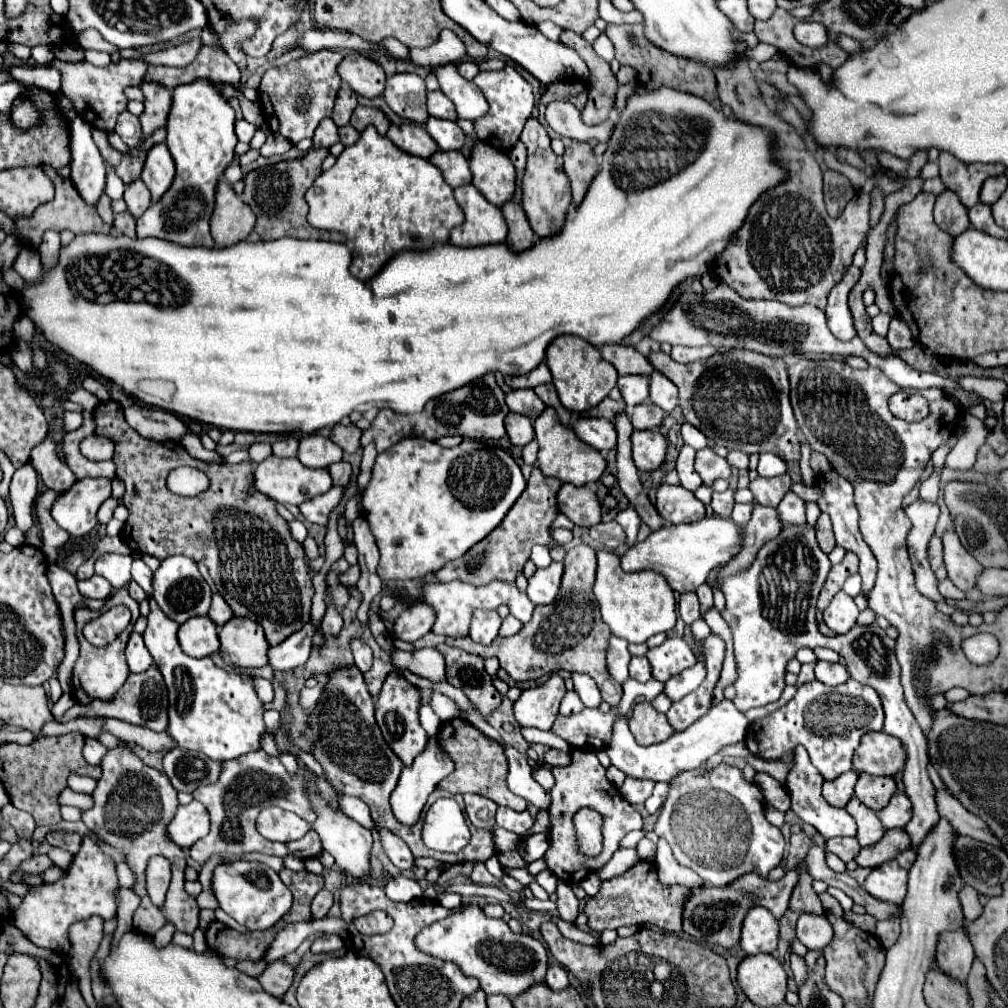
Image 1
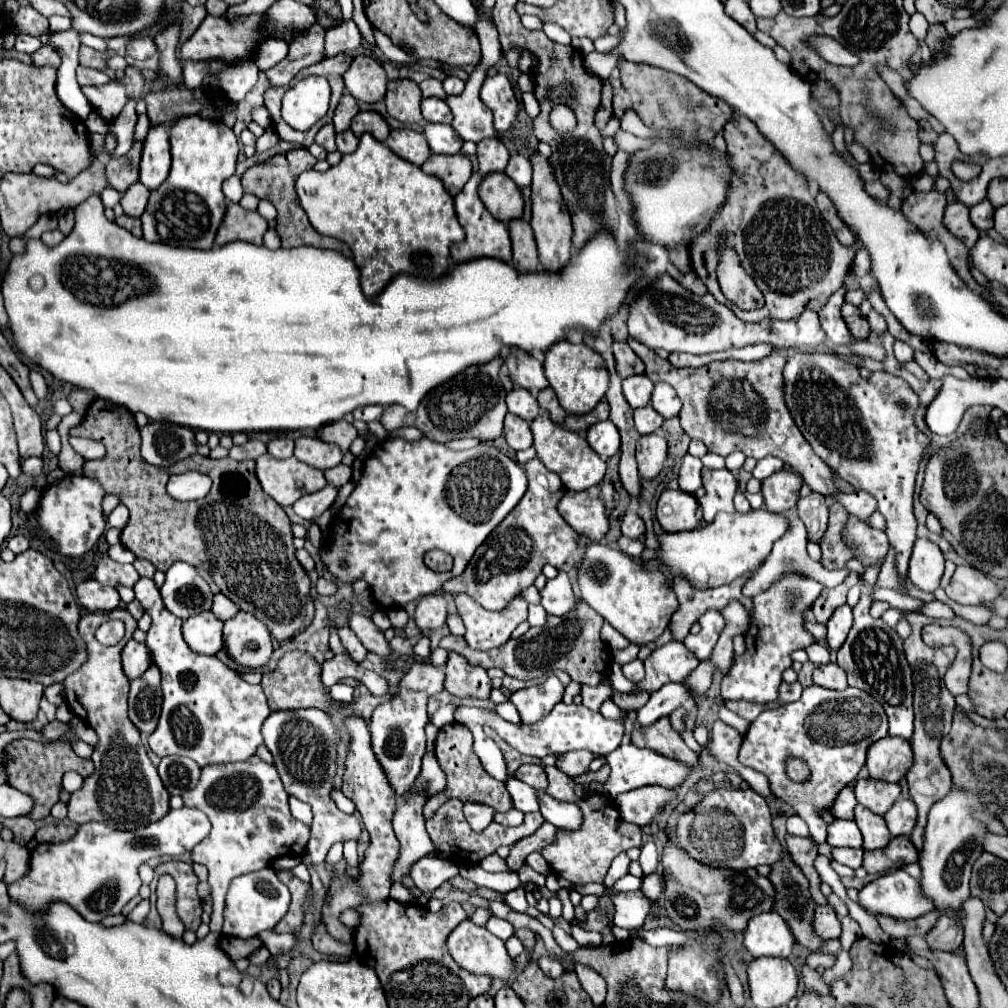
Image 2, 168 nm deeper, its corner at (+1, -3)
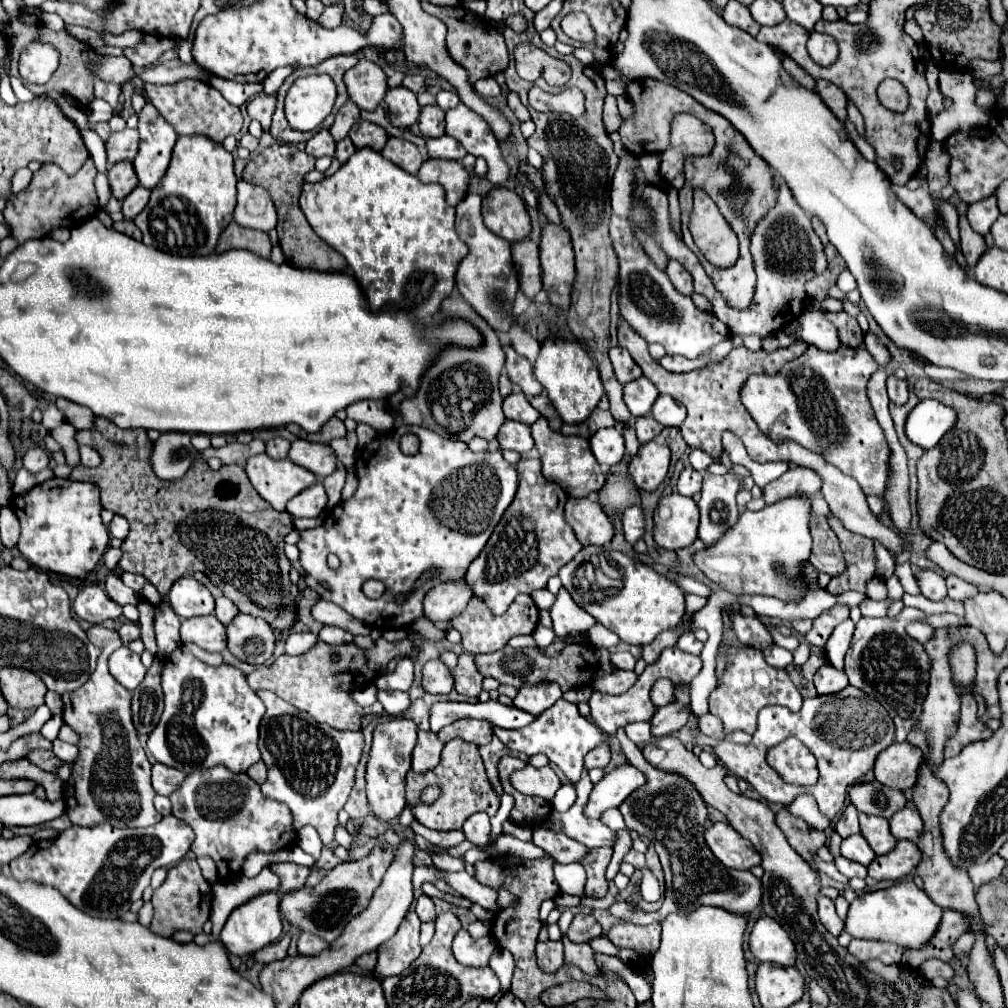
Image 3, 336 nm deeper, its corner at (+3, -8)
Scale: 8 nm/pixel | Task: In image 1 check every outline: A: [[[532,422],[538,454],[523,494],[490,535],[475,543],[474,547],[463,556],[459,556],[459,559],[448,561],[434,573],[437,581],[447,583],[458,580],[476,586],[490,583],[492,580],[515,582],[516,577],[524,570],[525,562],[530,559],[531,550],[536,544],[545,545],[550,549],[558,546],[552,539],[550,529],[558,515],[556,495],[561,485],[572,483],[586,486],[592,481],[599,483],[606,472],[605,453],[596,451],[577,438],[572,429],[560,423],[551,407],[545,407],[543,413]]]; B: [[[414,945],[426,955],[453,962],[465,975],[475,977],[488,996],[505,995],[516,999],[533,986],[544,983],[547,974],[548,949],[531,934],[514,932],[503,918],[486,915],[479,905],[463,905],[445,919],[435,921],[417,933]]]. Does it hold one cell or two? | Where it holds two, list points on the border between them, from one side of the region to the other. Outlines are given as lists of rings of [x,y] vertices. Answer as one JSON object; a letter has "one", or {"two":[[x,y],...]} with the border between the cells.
{"A":{"two":[[537,463],[537,467],[544,474],[557,478],[562,483]]},"B":"one"}

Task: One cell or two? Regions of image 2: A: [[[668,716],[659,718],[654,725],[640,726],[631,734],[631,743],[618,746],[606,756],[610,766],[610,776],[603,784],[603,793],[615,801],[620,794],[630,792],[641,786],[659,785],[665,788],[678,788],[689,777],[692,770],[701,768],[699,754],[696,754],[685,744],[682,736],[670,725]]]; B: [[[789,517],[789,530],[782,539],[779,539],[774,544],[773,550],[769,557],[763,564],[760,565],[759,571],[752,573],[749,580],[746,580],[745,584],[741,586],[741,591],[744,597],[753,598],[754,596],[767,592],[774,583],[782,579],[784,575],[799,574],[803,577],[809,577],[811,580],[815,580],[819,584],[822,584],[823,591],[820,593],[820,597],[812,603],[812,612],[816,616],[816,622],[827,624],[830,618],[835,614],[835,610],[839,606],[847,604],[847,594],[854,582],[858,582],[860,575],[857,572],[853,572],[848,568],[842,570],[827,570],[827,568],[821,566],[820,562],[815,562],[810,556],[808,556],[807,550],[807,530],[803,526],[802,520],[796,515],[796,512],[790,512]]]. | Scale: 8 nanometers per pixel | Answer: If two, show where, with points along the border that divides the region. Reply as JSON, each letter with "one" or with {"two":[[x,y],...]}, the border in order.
{"A":{"two":[[630,743],[641,748],[652,749],[662,756],[679,760],[691,770]]},"B":{"two":[[851,571],[837,585],[823,589]]}}

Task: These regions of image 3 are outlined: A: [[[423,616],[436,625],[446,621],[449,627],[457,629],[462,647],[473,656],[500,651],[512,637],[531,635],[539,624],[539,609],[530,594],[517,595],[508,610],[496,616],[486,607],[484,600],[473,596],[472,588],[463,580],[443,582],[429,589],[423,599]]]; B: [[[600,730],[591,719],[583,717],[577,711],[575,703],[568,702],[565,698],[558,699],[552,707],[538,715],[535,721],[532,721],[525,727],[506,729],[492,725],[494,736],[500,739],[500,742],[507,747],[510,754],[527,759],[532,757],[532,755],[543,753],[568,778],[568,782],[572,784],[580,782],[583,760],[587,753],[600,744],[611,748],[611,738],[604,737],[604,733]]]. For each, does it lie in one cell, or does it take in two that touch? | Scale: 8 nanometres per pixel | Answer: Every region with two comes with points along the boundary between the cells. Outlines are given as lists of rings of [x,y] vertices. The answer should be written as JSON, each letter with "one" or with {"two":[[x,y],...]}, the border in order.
{"A":{"two":[[473,596],[466,603],[465,607],[450,620],[449,624]]},"B":"one"}

